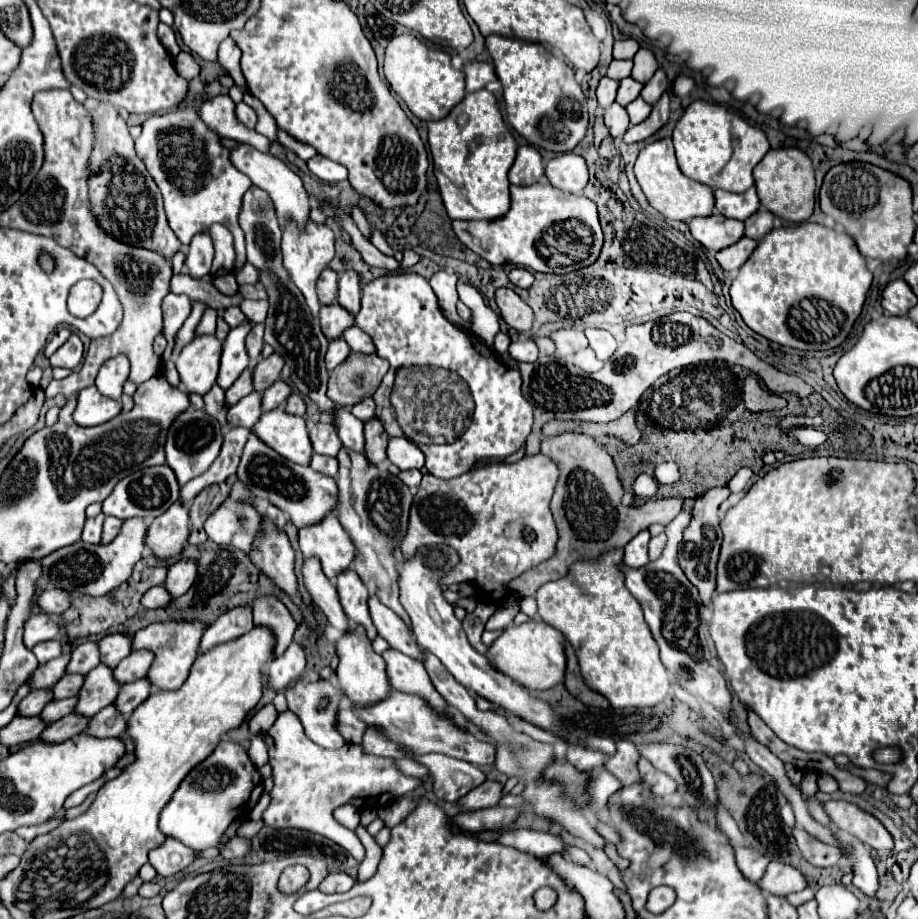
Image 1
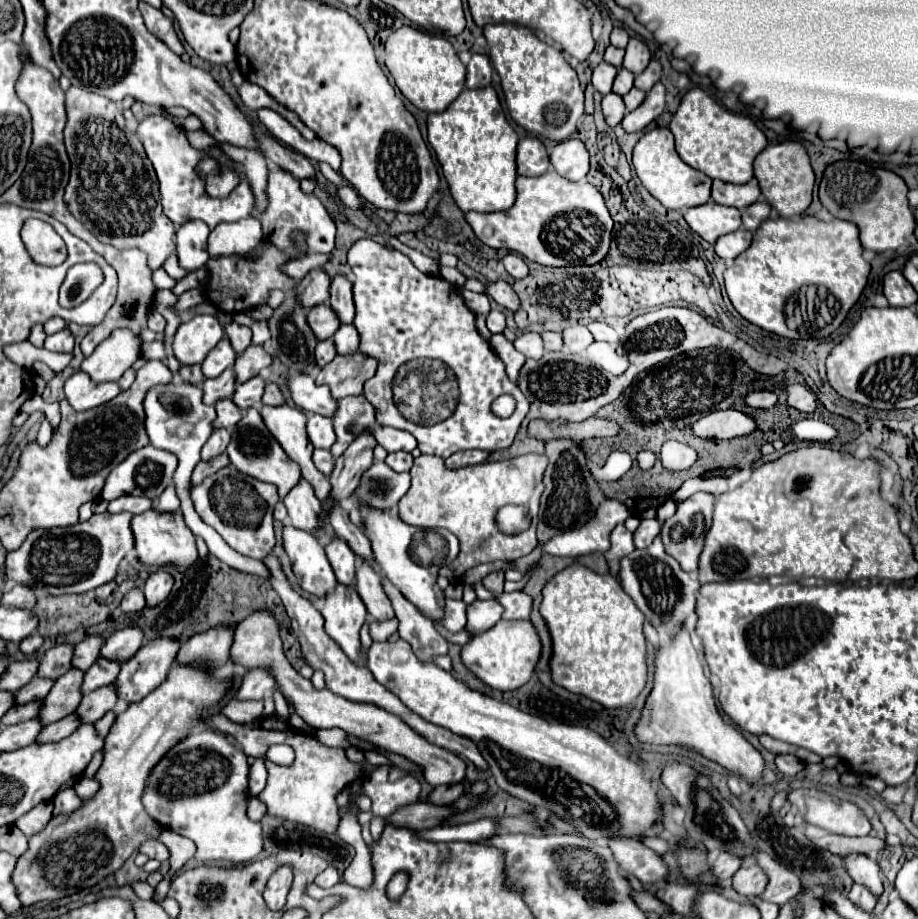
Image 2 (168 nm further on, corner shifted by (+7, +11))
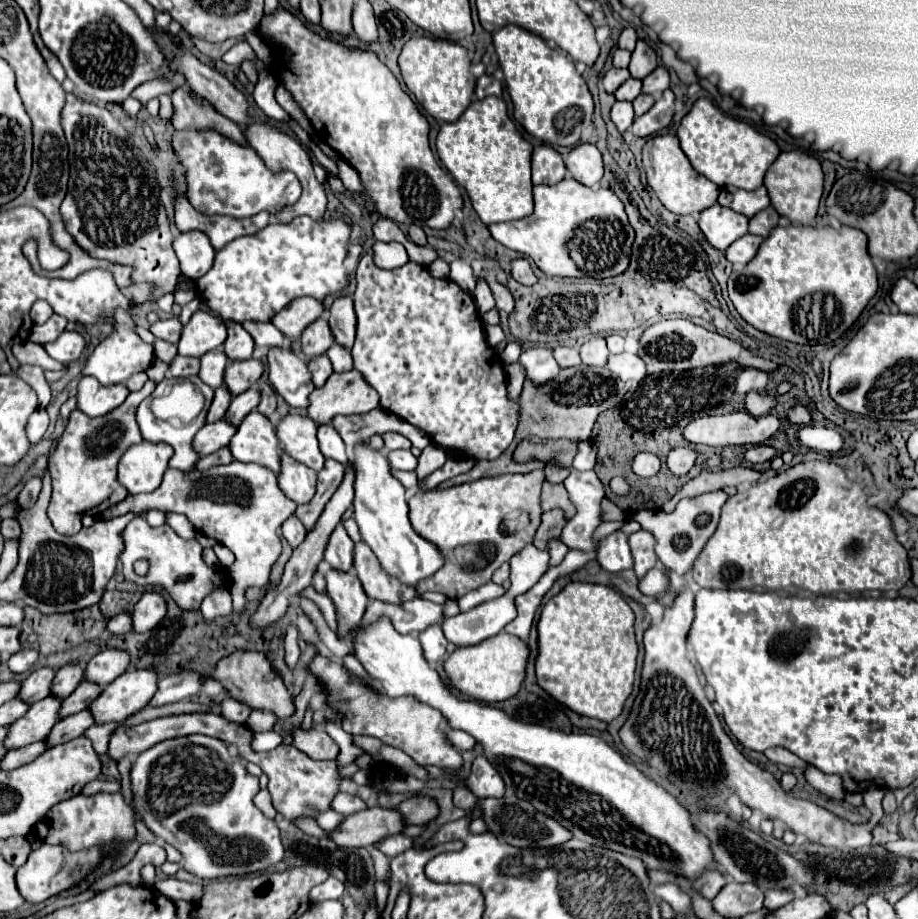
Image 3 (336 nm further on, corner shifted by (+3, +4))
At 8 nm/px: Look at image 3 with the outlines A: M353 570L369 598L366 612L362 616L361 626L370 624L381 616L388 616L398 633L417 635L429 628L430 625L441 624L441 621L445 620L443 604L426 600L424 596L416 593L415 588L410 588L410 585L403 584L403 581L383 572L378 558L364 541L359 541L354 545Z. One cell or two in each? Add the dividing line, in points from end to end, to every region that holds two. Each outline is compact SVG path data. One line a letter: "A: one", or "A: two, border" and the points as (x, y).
A: two, border (418, 596), (401, 603), (388, 603), (384, 600), (373, 598), (369, 600)

